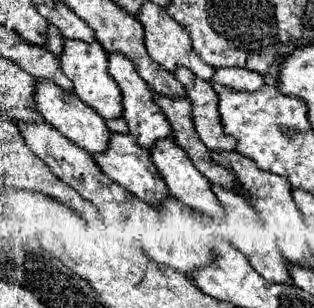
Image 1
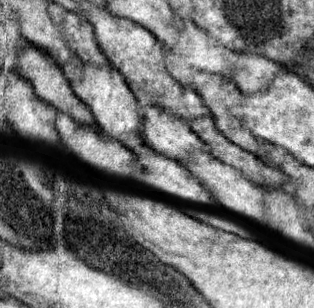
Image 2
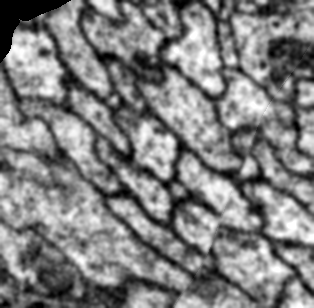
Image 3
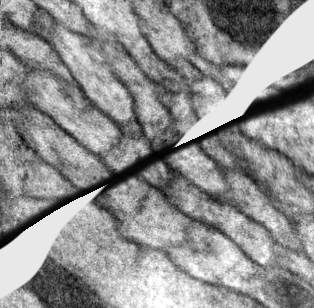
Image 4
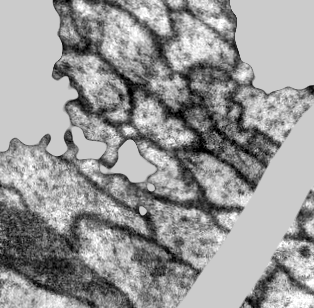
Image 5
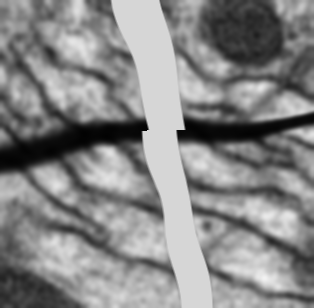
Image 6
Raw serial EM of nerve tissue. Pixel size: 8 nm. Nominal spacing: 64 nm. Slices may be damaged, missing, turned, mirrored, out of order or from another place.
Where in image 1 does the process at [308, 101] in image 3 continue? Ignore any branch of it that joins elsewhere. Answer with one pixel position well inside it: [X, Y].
[241, 80]

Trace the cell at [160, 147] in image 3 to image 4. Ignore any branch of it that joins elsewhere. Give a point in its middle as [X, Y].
[84, 58]

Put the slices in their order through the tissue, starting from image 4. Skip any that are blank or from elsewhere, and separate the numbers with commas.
4, 1, 6, 2, 5, 3

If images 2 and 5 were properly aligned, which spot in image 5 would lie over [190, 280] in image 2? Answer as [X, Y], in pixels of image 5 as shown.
[126, 300]

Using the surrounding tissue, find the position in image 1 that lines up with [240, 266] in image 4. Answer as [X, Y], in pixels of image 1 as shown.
[247, 280]

